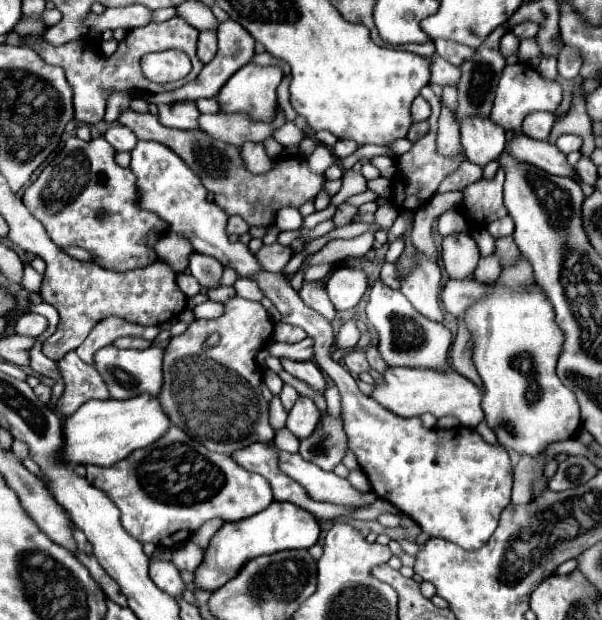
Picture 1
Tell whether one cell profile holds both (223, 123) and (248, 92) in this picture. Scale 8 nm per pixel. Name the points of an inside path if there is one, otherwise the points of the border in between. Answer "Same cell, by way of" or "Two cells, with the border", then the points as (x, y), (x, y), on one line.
Two cells, with the border (220, 111), (227, 114), (247, 112), (253, 120), (269, 121), (274, 118), (278, 107)

